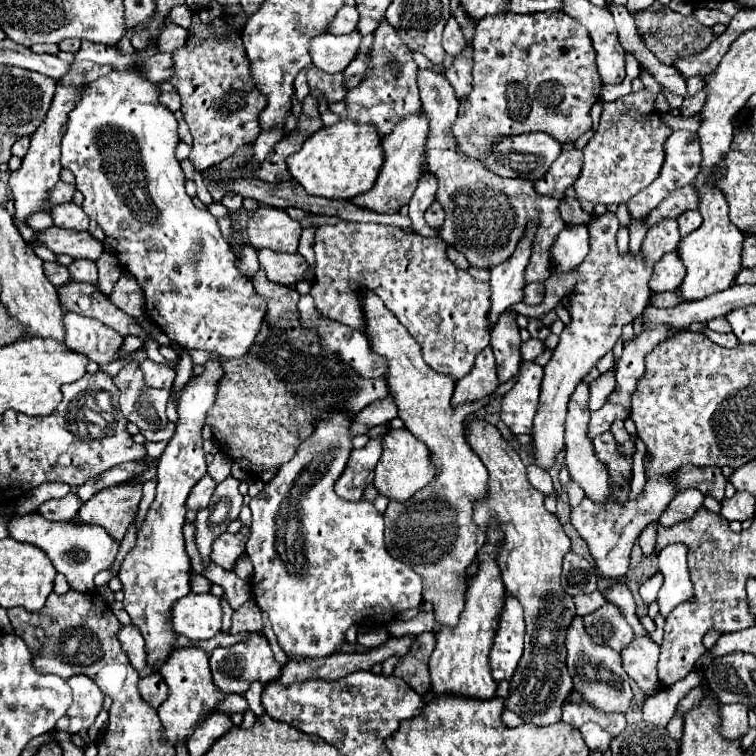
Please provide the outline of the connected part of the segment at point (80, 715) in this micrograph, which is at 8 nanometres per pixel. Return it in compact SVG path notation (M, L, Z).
M75 675L75 677L67 679L67 683L73 689L73 703L57 722L55 729L77 734L89 729L93 725L95 717L101 713L103 693L95 685L95 681L85 675Z

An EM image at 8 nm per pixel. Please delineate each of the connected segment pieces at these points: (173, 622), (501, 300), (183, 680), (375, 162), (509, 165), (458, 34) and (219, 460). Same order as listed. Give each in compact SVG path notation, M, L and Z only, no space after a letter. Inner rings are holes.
M189 593L177 599L171 607L169 625L175 635L185 635L191 641L215 637L221 631L219 597L211 593Z
M525 235L513 257L501 263L499 267L491 269L491 279L489 279L491 309L487 313L489 327L497 323L497 319L503 315L505 309L509 309L513 303L519 303L523 299L523 287L525 287L523 271L531 255L531 239L533 235Z
M181 647L175 649L165 665L159 669L167 687L169 699L157 709L163 723L163 741L171 745L187 743L193 731L213 713L213 709L227 697L215 683L209 671L209 655L199 647Z
M341 119L333 127L323 127L313 133L303 147L289 155L287 169L291 177L307 191L307 195L327 199L353 199L373 187L379 169L383 165L381 139L373 125L355 125L349 119Z
M523 133L523 135L507 135L505 139L501 137L485 155L483 165L493 171L499 177L523 177L529 181L537 181L545 175L549 165L557 159L561 153L561 143L553 141L553 137L545 133Z
M451 17L445 25L445 31L443 31L443 49L451 57L457 57L465 51L465 47L467 47L467 39L463 35L463 29L461 29L461 25L457 25L457 19Z
M217 453L215 459L209 463L207 473L213 477L215 483L221 483L221 479L227 479L231 475L231 465L233 465L233 461L227 455Z

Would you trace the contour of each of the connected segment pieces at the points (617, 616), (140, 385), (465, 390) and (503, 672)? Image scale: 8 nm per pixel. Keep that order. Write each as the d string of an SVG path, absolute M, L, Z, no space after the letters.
M605 603L597 611L585 615L583 625L595 643L607 645L613 651L621 651L621 647L629 645L629 639L633 639L633 631L629 631L623 615L611 603Z
M129 363L127 367L123 367L119 375L115 375L115 385L121 391L121 413L129 423L135 423L141 431L165 429L165 405L169 399L169 391L145 387L137 363Z
M485 347L477 355L471 373L457 381L457 387L453 393L453 407L479 401L491 395L497 387L499 383L497 383L497 371L495 371L495 357L493 357L493 351Z
M505 595L505 607L499 615L499 627L489 653L489 665L495 681L511 679L523 655L523 607L513 595Z

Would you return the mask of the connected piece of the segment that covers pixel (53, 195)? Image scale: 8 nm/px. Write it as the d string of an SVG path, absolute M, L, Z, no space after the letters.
M59 181L59 183L49 191L49 205L51 205L51 207L57 207L57 205L63 205L63 203L71 201L73 191L75 191L75 185L69 185L69 183Z

